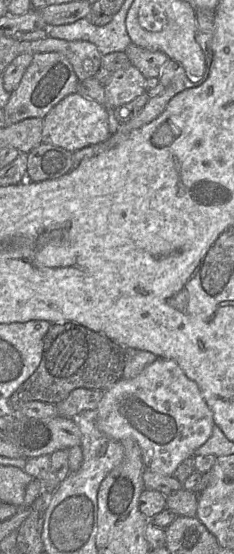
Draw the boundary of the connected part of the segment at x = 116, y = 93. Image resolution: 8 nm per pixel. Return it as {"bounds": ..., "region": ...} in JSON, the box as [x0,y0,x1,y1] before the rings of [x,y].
{"bounds":[105,65,146,108],"region":[[[133,65],[113,72],[105,85],[105,105],[115,108],[132,101],[145,92],[146,78]]]}

